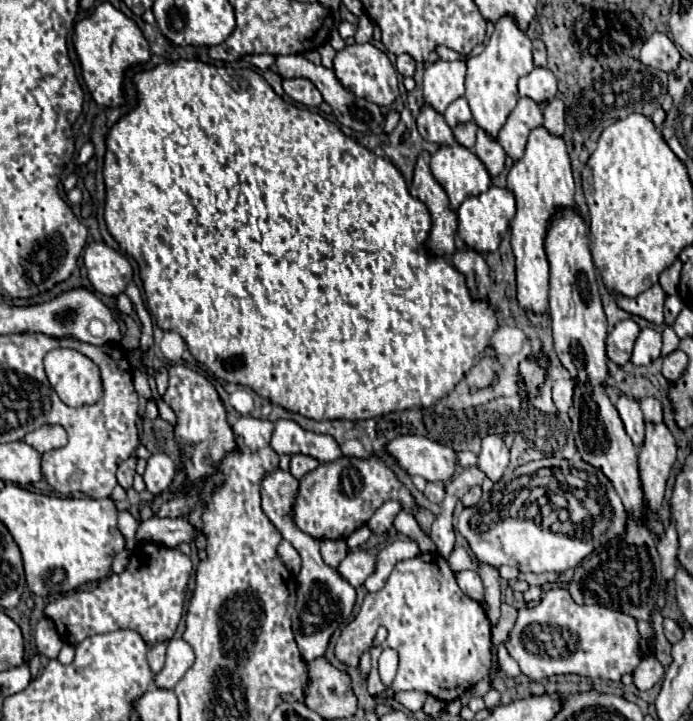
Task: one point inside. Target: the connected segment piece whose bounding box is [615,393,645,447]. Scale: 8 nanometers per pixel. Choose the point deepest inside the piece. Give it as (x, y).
(628, 408)

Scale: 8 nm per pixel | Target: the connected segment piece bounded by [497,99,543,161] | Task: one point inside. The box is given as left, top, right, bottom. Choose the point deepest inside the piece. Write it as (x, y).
(527, 115)

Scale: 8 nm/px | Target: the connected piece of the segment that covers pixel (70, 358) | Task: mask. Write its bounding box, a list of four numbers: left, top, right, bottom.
[45,351,103,407]

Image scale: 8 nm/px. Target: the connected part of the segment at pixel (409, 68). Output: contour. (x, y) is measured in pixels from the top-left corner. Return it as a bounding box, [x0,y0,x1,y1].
[395,53,415,77]

